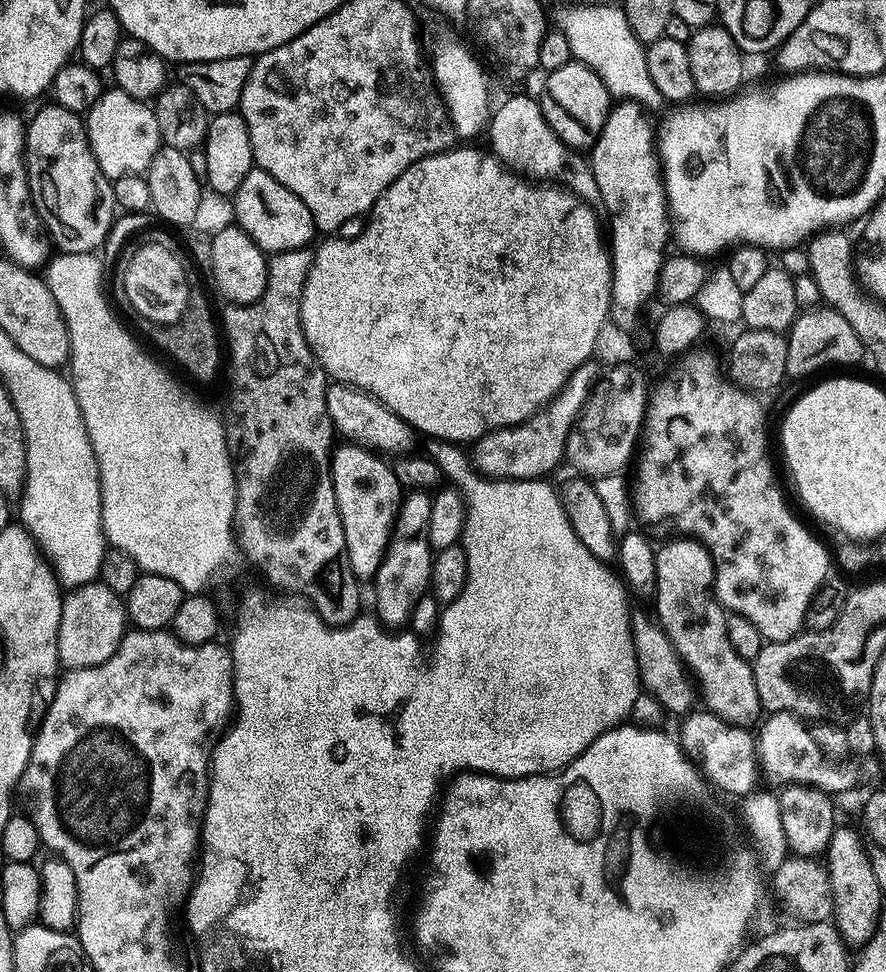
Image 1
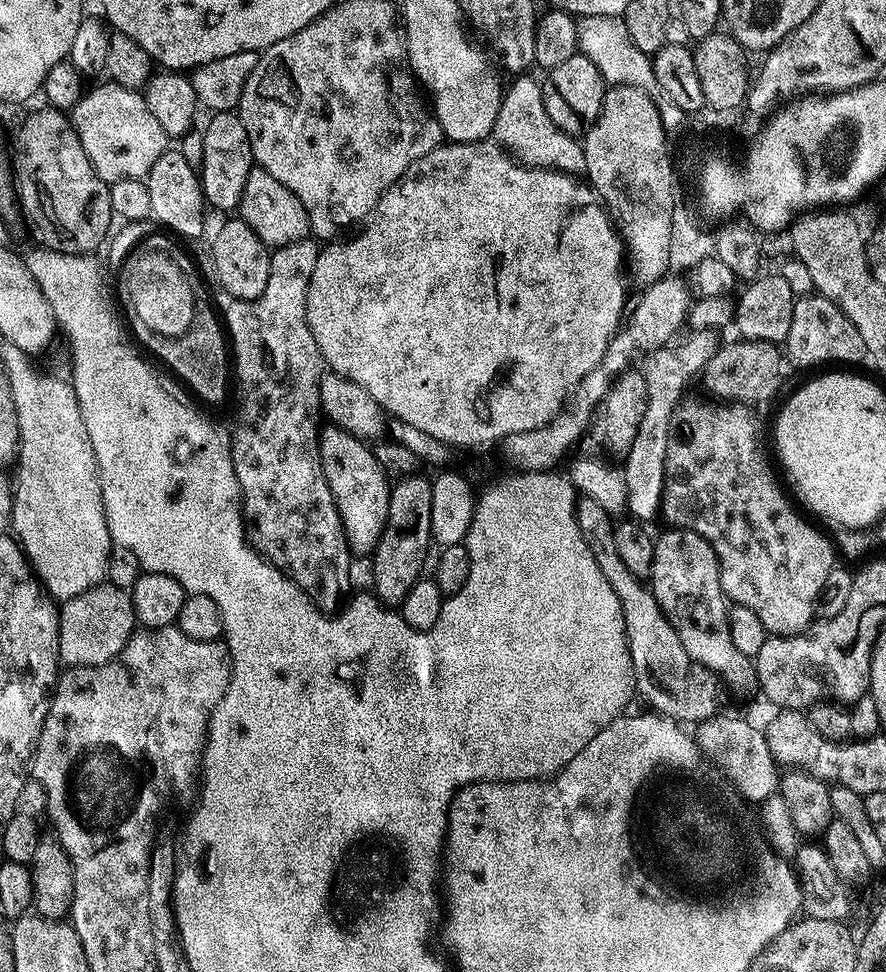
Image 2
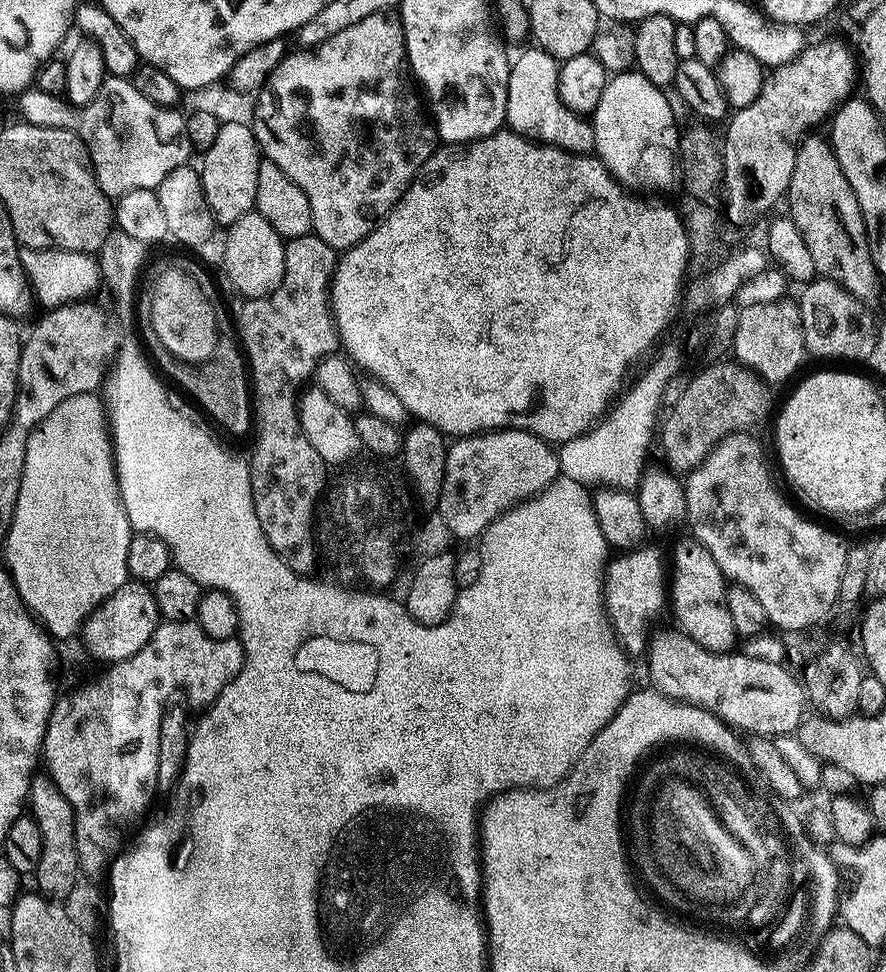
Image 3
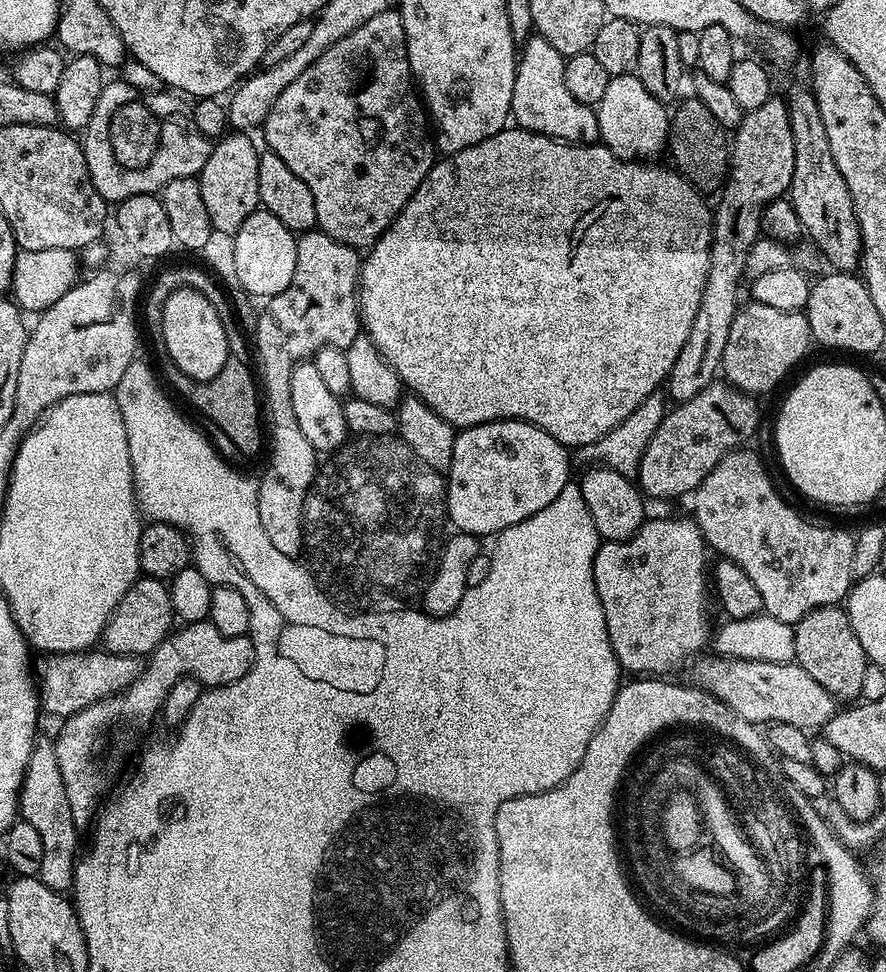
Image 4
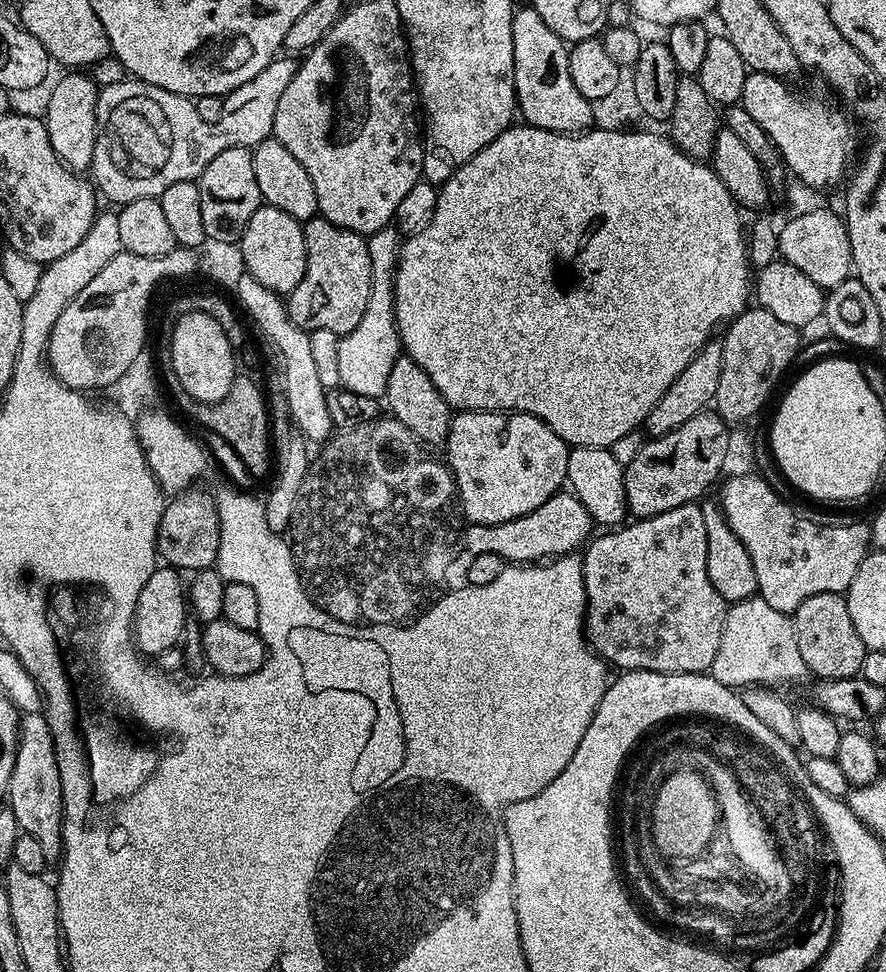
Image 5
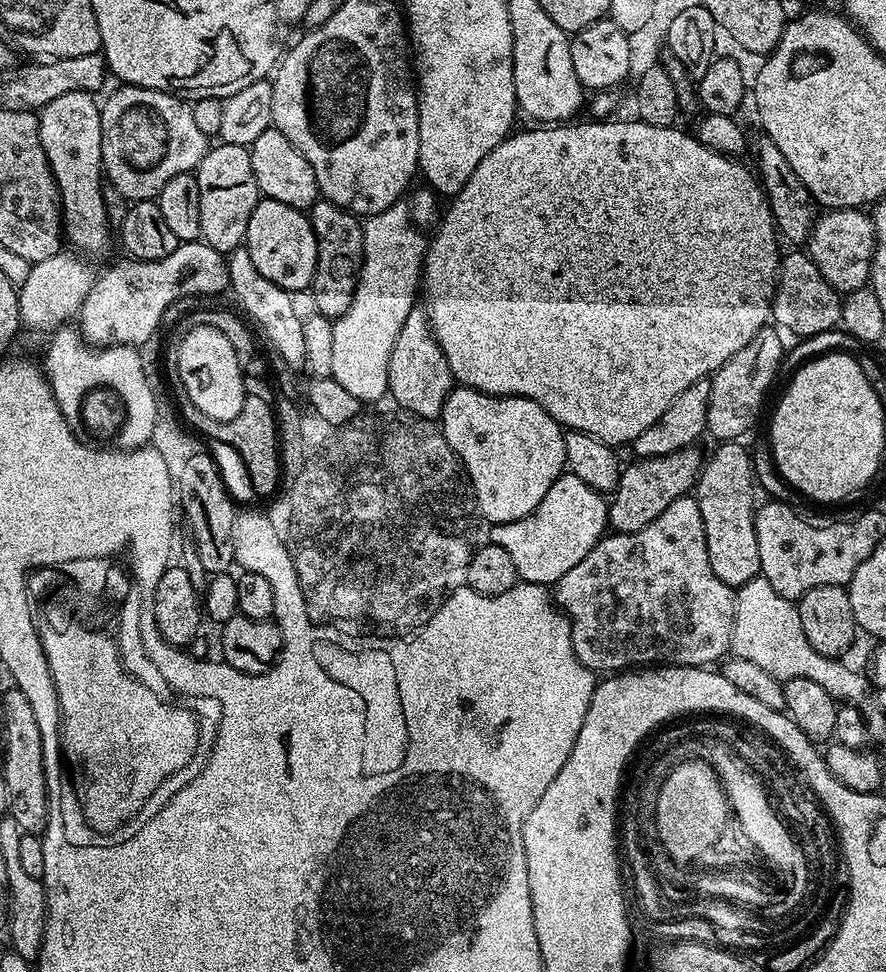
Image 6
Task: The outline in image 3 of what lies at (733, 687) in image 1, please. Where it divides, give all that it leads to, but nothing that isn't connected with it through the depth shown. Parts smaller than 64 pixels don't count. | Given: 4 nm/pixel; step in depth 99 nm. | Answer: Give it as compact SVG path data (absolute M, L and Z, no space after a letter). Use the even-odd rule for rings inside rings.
M687 539L673 546L672 566L670 562L670 608L672 604L675 627L706 651L731 653L737 647L738 637L730 610L726 610L728 588L724 575L718 562L714 562L714 554L710 554L710 550L706 550L700 540Z

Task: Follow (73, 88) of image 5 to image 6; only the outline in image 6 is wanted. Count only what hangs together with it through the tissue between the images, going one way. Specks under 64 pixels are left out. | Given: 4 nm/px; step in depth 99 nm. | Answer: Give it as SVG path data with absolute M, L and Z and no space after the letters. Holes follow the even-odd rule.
M91 92L63 94L39 109L42 150L46 150L48 165L60 191L60 207L64 236L73 244L75 251L102 252L108 244L107 207L103 202L106 187L104 163L102 162L101 105Z

